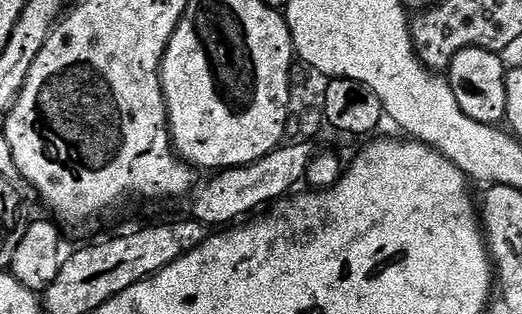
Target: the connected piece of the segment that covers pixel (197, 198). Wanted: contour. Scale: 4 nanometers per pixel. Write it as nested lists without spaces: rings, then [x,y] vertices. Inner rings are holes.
[[[285,143],[252,164],[237,168],[225,168],[217,171],[213,175],[216,176],[213,180],[208,180],[205,184],[197,183],[190,196],[190,201],[192,200],[191,215],[205,226],[213,226],[212,224],[228,226],[252,214],[247,214],[247,212],[252,212],[255,208],[263,209],[265,206],[275,204],[277,200],[285,199],[293,191],[291,188],[305,179],[307,164],[310,163],[314,155],[311,143],[297,143]],[[239,216],[244,217],[239,218]],[[231,220],[236,221],[231,222]]]

